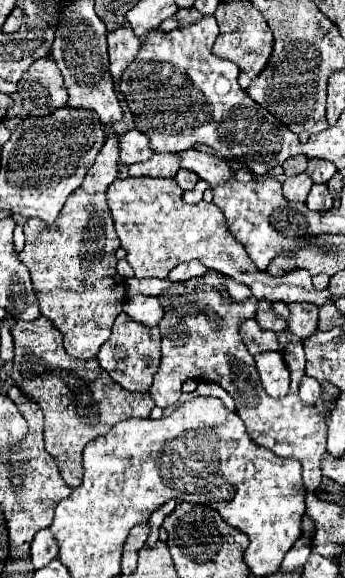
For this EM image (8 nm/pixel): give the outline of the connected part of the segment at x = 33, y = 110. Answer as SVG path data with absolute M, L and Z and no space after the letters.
M51 58L33 62L29 72L17 84L21 104L31 118L53 114L57 108L67 106L67 90L63 76Z

